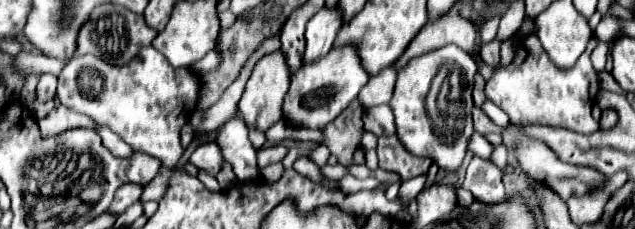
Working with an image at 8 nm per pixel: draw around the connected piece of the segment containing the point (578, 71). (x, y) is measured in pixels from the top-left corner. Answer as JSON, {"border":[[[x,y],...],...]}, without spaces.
{"border":[[[526,35],[516,49],[516,59],[512,65],[496,69],[490,81],[486,81],[486,99],[496,103],[508,117],[510,123],[546,123],[550,127],[564,127],[576,133],[598,131],[598,121],[592,119],[590,111],[600,91],[598,75],[590,63],[590,53],[596,47],[596,37],[590,41],[588,49],[582,53],[580,61],[570,69],[556,67],[548,53],[542,49],[536,35]]]}

